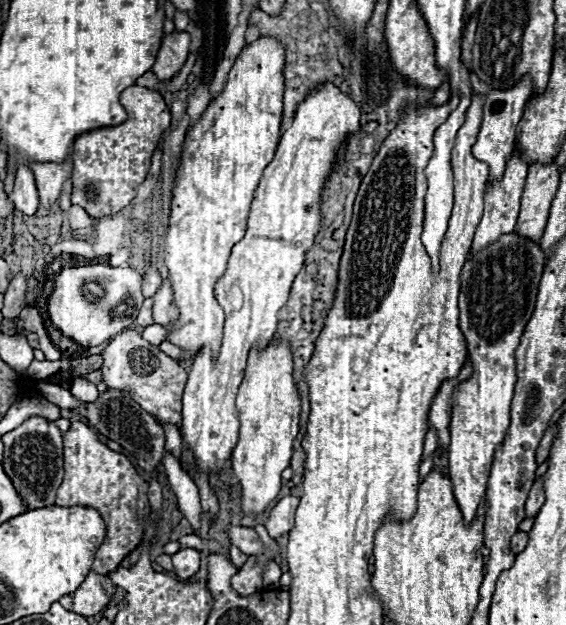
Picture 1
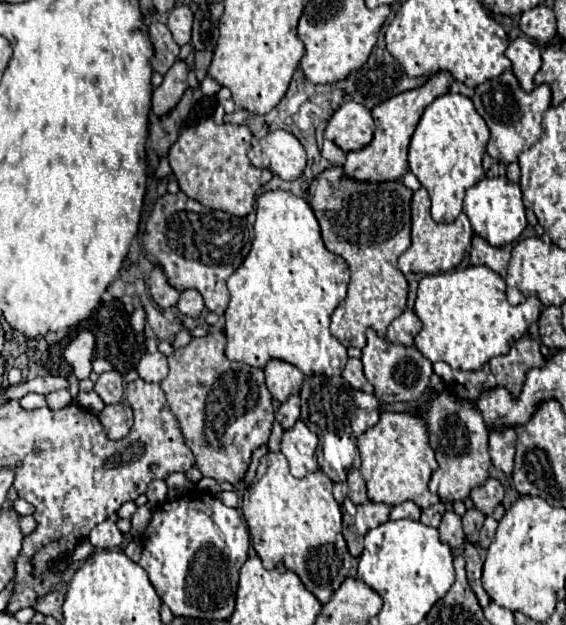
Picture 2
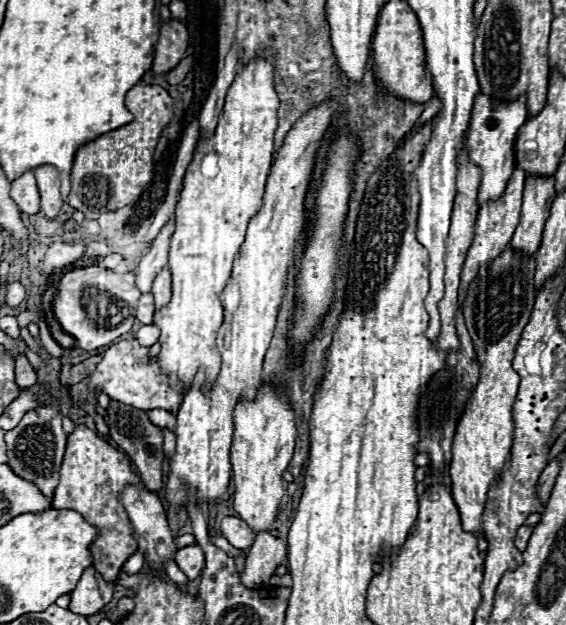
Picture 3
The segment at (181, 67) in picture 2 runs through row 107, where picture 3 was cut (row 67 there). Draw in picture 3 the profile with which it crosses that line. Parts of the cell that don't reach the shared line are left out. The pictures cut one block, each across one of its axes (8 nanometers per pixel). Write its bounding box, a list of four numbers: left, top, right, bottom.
[152,20,188,76]

